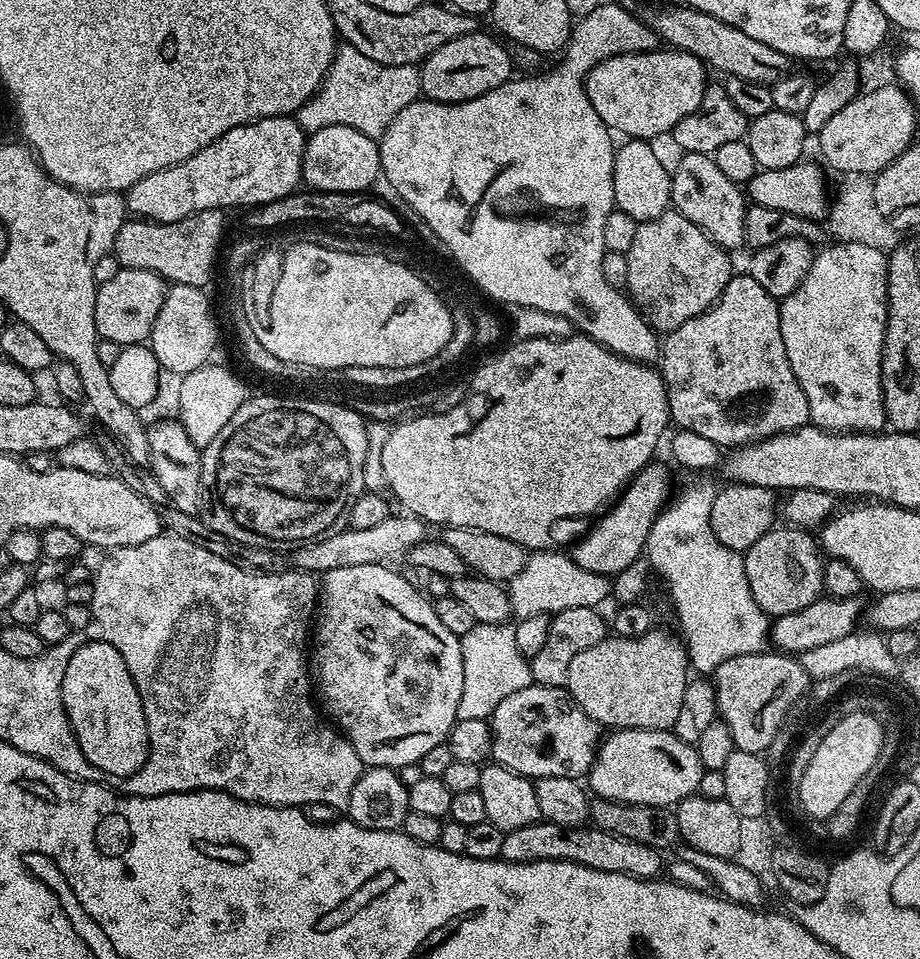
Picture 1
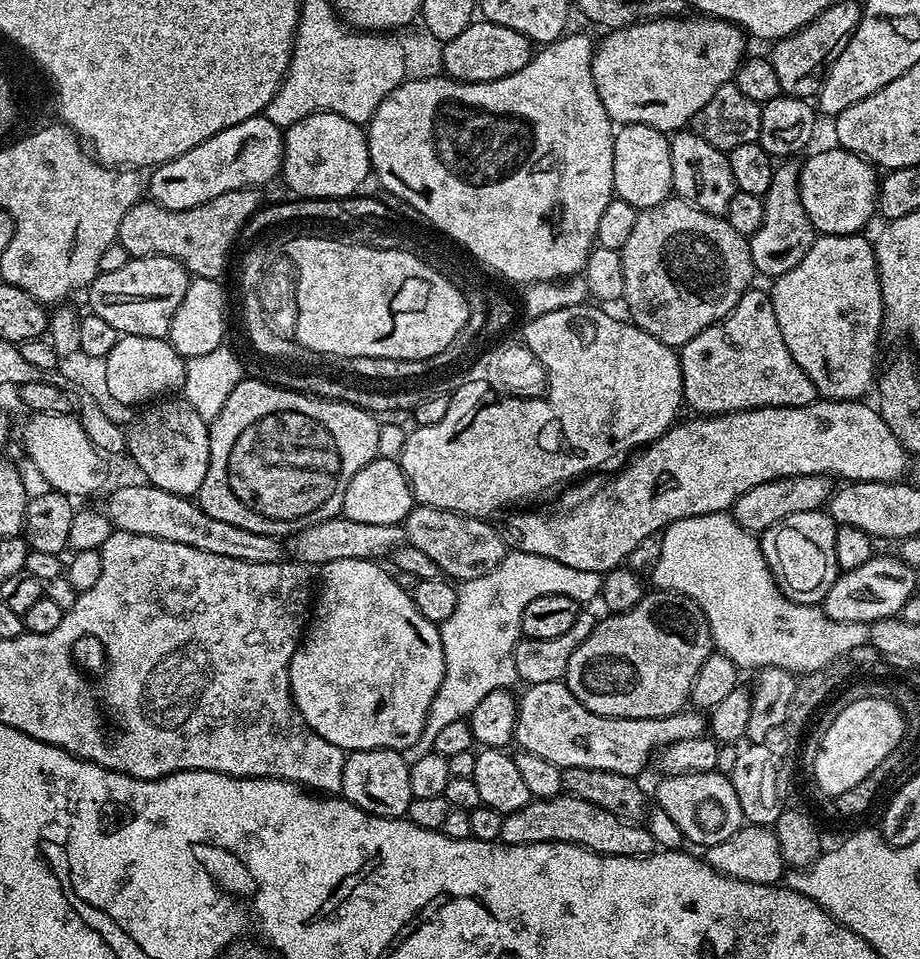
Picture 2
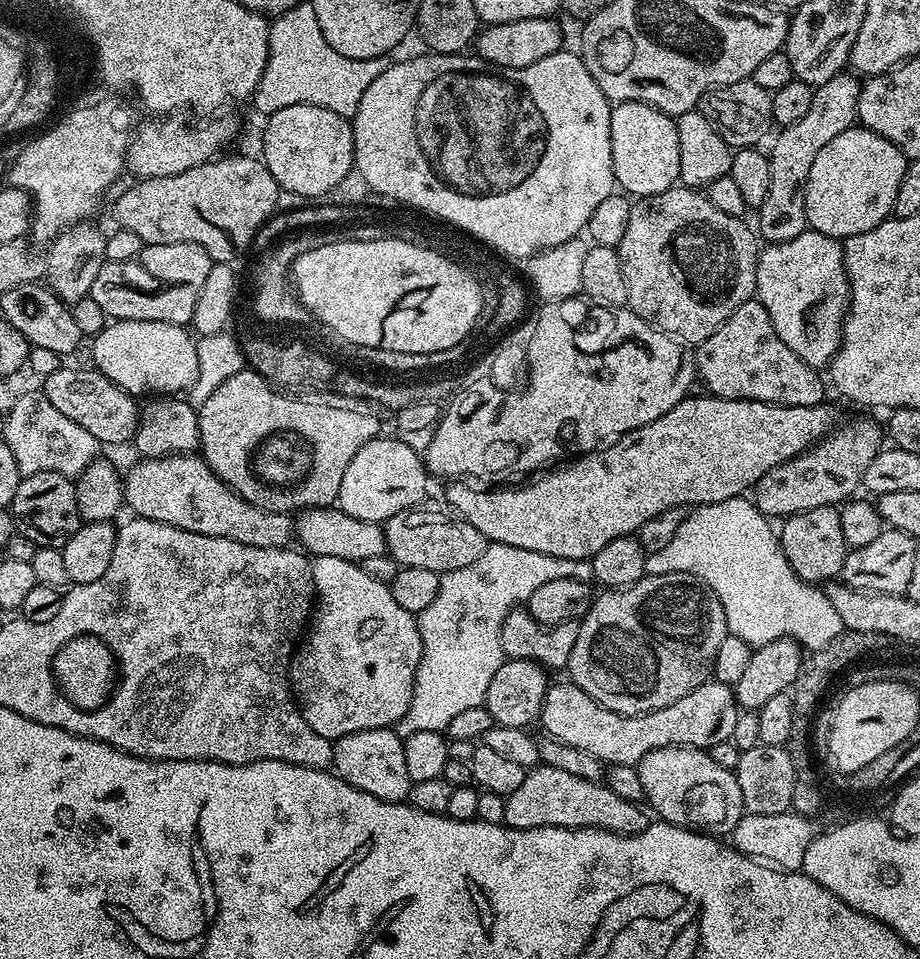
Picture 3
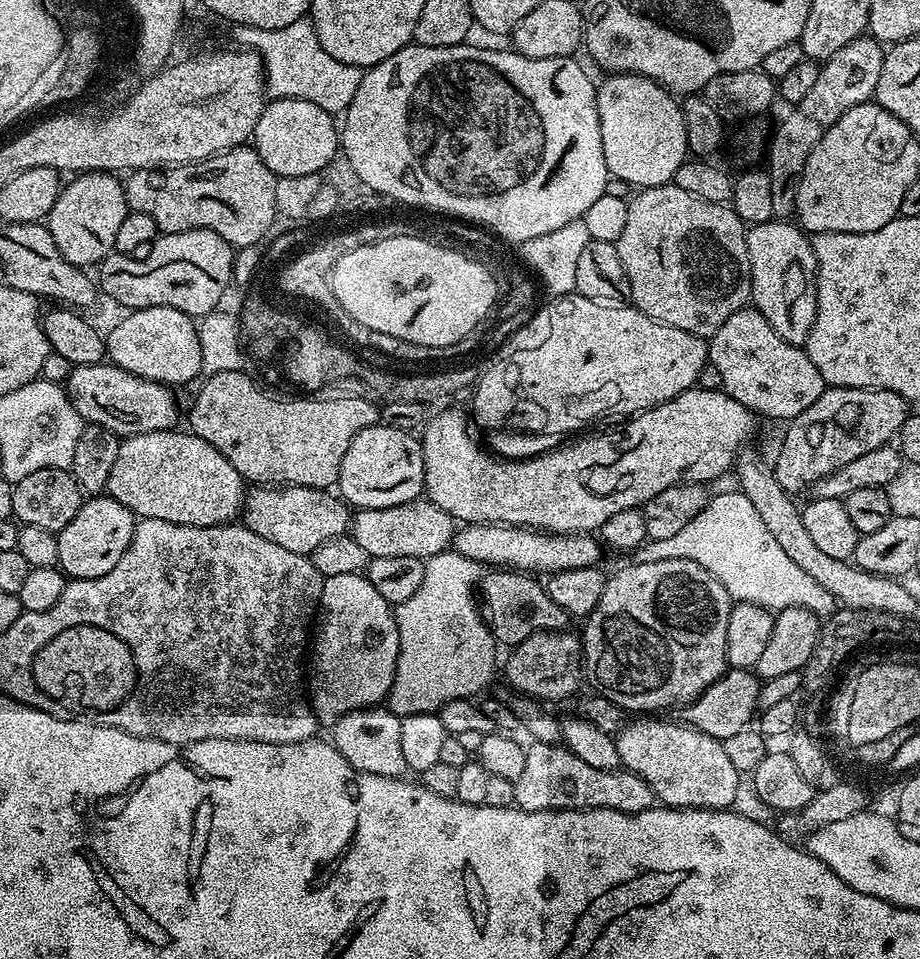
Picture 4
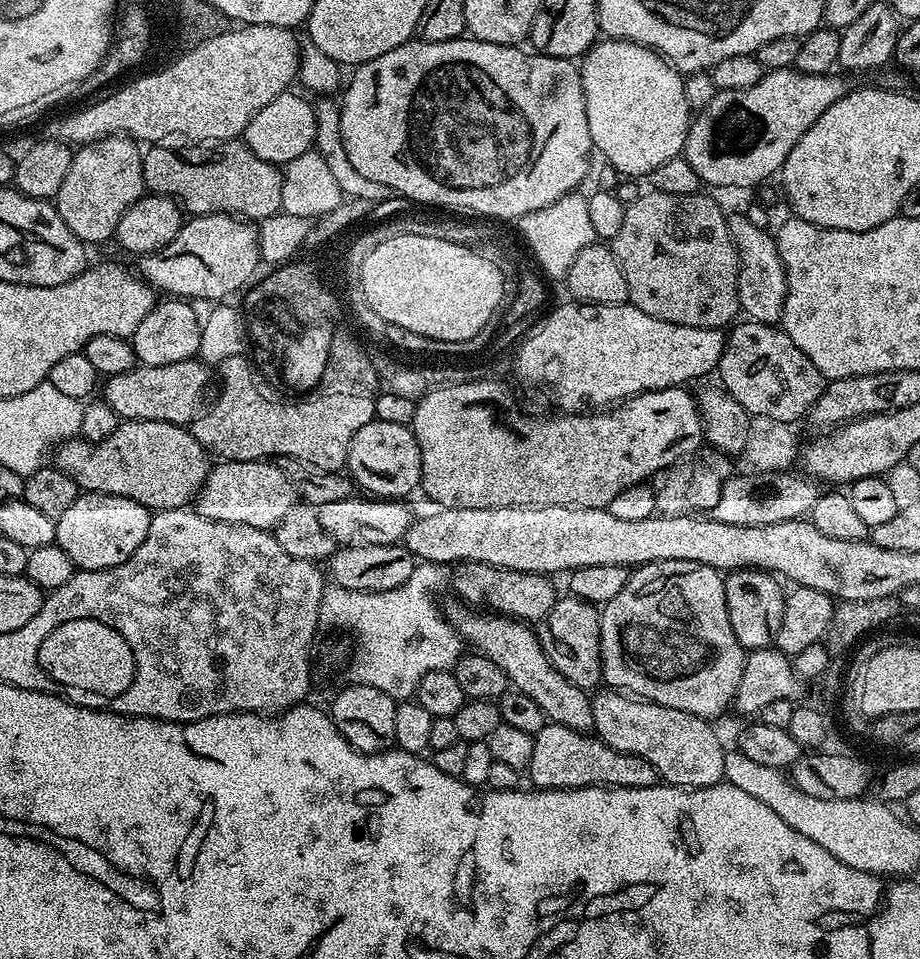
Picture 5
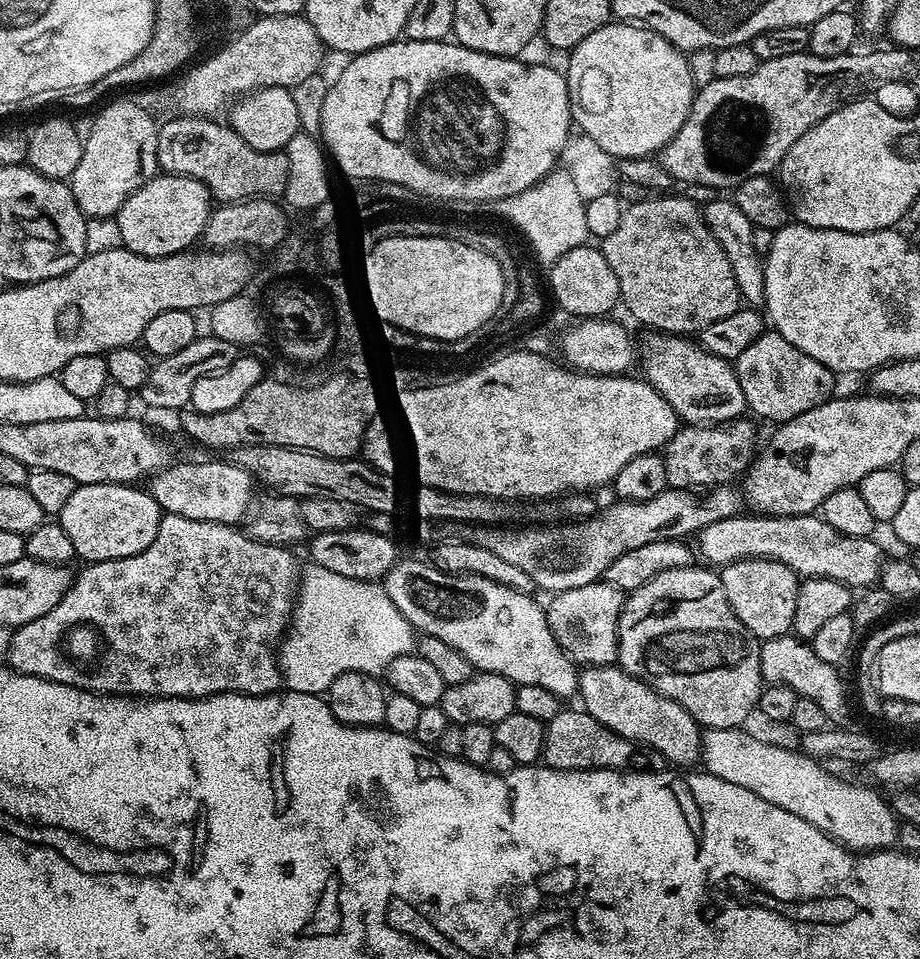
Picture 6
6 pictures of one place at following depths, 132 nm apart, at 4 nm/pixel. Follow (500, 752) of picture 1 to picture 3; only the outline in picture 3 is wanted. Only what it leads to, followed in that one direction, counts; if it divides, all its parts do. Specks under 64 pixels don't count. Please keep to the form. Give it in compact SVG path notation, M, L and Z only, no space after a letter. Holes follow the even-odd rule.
M715 678L705 680L702 686L690 690L690 694L678 698L678 702L670 702L670 706L662 706L653 712L639 712L636 716L619 716L614 710L606 710L606 706L594 702L594 698L590 698L590 694L586 694L586 690L582 690L577 684L565 682L565 684L553 683L549 687L540 707L538 724L544 727L543 731L547 735L554 737L558 742L566 742L566 746L586 750L586 754L598 758L605 765L629 764L635 766L642 758L646 758L646 754L652 748L684 744L687 748L710 750L718 742L731 740L737 715L738 705L735 691Z

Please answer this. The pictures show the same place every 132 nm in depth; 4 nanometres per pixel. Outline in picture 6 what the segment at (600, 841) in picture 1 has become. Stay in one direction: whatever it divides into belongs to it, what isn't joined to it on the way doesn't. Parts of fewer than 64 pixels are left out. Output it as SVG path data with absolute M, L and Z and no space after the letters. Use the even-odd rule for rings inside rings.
M561 710L556 717L545 723L542 760L547 767L557 770L614 768L662 772L666 768L666 761L662 754L653 752L650 748L637 746L633 741L614 734L614 730L602 726L591 714L583 710L577 710L577 712Z

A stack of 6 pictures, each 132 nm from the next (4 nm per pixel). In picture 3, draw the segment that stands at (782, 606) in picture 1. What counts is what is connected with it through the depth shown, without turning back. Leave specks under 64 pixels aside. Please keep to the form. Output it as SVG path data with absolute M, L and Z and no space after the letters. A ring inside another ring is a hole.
M818 506L814 510L795 512L779 525L780 545L798 574L798 578L817 586L832 582L844 571L844 563L850 551L846 538L842 538L842 518L836 506Z

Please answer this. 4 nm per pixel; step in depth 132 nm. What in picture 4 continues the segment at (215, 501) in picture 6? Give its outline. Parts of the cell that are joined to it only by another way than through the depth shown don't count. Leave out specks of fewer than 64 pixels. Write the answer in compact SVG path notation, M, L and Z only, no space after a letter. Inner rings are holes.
M256 486L245 495L242 523L245 528L262 534L269 542L278 542L294 554L308 556L330 538L345 535L350 528L350 508L339 495L322 488L302 486Z

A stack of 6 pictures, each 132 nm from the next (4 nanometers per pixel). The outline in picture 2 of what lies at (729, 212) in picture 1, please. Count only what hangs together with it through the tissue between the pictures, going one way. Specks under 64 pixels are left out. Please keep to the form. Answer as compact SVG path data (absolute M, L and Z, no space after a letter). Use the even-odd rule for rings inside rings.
M691 130L671 133L668 145L673 193L706 214L723 216L726 206L730 206L730 198L734 198L738 190L734 182L734 173L730 171L728 153L710 146L706 138Z

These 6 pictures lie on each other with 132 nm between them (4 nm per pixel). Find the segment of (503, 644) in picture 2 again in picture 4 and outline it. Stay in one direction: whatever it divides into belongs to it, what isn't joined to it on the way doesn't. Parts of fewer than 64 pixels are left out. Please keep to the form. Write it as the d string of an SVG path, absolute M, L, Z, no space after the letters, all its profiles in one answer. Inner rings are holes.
M453 550L439 552L424 561L422 586L414 598L395 605L400 656L386 701L388 711L395 716L437 713L452 699L475 697L475 692L491 682L492 671L498 668L498 645L480 617L477 592L481 575L478 561Z

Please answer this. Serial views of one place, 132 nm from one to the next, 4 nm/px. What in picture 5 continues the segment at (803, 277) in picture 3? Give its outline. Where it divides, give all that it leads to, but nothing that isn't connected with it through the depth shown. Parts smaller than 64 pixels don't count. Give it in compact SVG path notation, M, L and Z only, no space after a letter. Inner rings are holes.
M746 218L734 224L734 239L740 254L740 275L738 277L738 298L745 317L775 325L784 309L788 293L788 279L784 263L778 254L775 235L768 228L756 228Z

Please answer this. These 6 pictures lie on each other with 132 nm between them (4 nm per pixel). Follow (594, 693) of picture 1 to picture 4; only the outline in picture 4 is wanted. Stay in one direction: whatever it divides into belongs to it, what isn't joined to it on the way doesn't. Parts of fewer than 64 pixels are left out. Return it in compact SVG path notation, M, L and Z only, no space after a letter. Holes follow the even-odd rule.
M659 560L658 562L642 562L641 564L629 562L625 568L620 568L616 573L609 575L604 582L602 598L598 598L598 606L594 606L592 613L583 621L584 632L582 631L582 647L584 649L584 663L590 676L596 679L596 684L601 693L607 696L612 703L617 704L628 714L656 714L659 708L672 708L689 704L692 700L698 699L703 692L718 678L723 676L728 668L726 658L726 630L730 622L732 605L734 601L728 595L727 590L698 562L693 560Z

